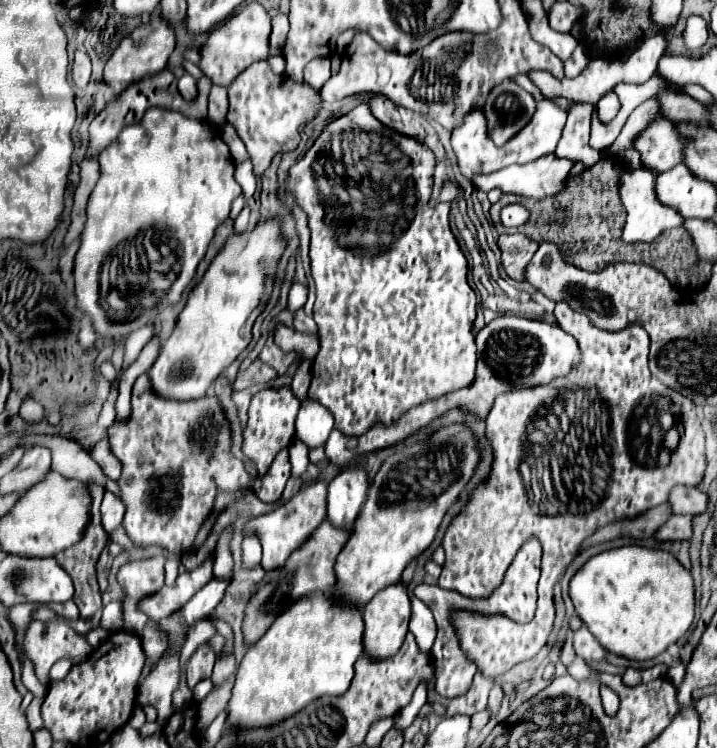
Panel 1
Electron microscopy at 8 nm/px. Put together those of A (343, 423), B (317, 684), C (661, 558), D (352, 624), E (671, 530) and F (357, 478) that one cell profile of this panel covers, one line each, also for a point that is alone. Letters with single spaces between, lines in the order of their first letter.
A
B D
C
E
F

